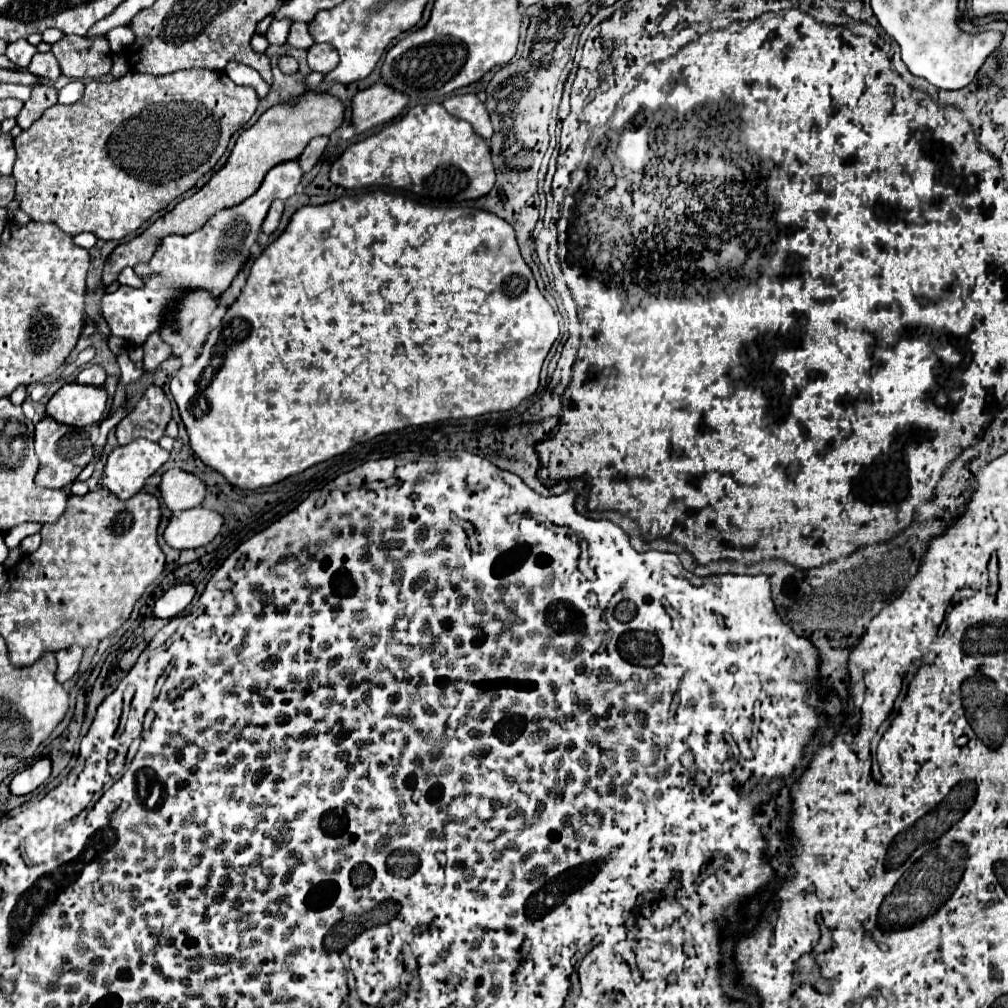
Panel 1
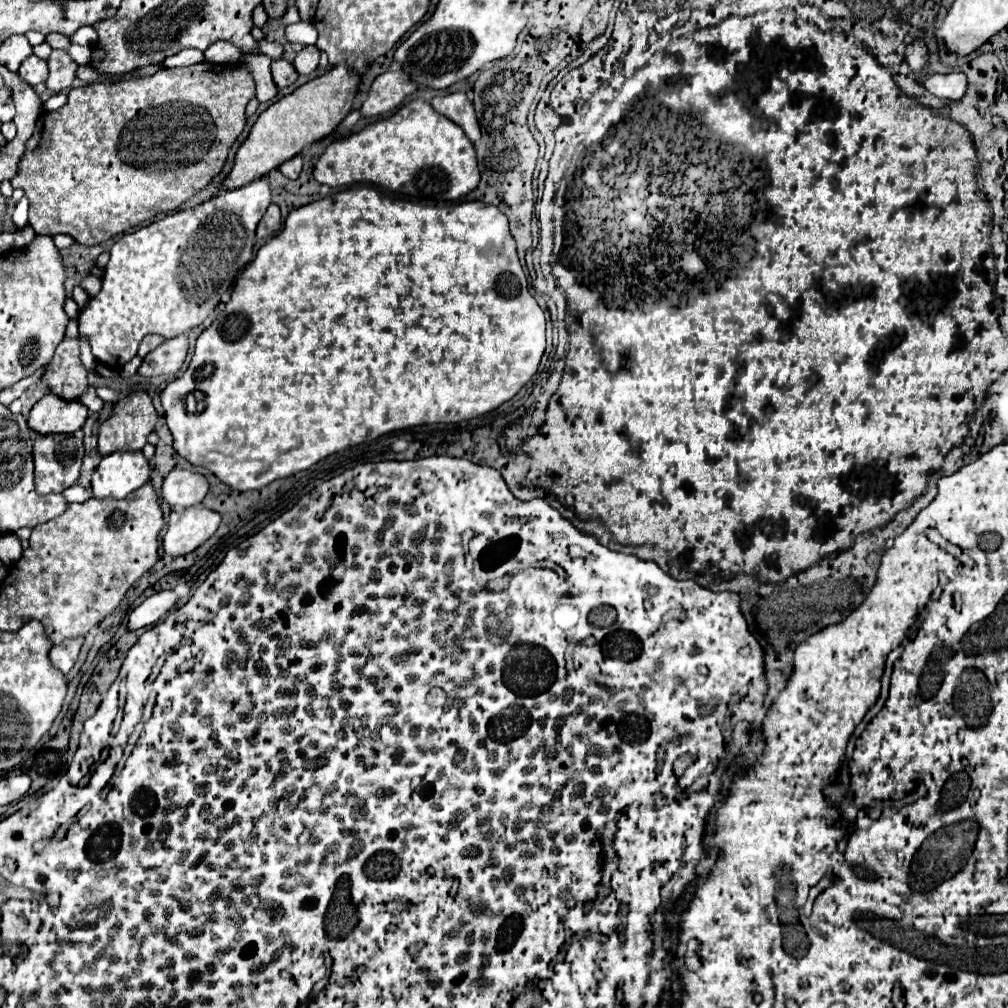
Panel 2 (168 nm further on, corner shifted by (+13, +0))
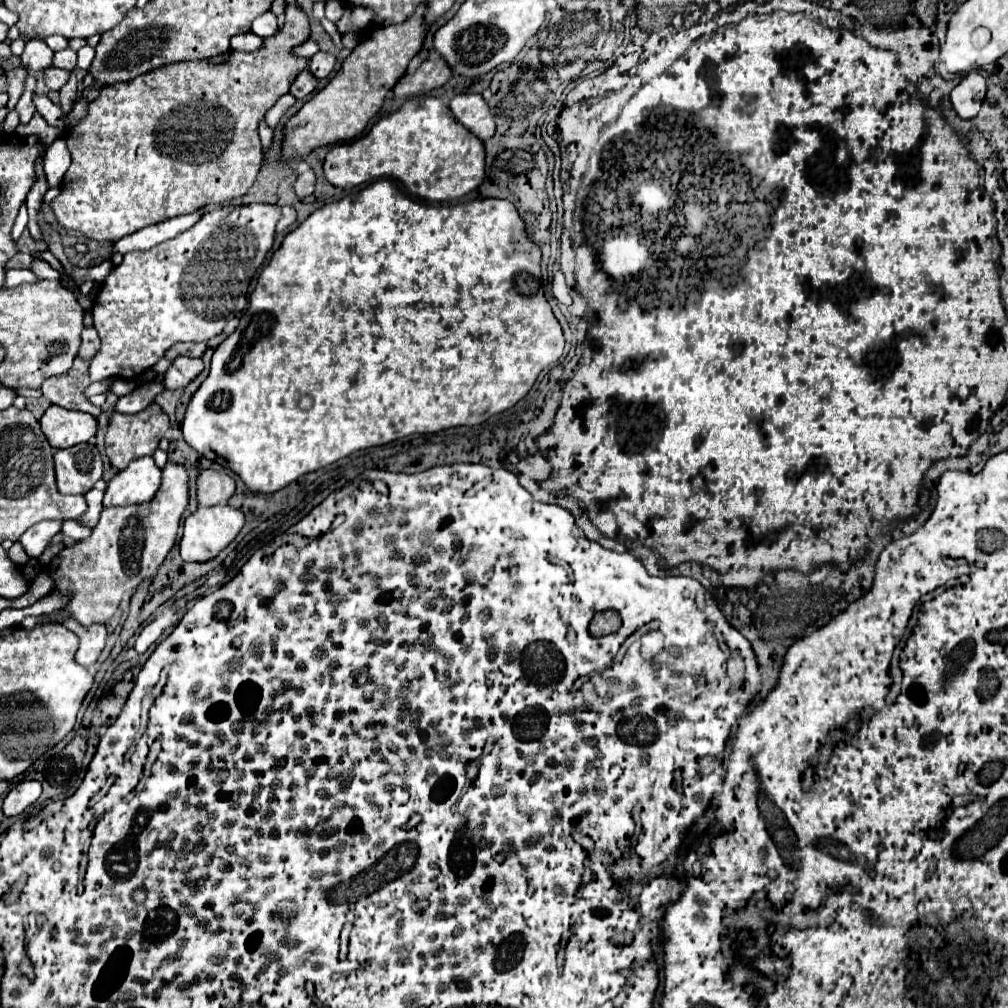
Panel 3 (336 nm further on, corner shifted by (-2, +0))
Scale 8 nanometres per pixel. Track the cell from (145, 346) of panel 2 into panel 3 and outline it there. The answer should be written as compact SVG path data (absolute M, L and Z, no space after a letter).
M177 343L167 351L167 359L175 359L179 355L185 357L203 357L203 353L207 351L207 343Z

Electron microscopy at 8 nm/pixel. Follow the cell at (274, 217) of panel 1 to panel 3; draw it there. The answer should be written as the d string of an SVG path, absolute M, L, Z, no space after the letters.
M283 207L281 209L281 219L279 219L279 223L277 223L277 231L281 233L281 231L285 231L289 225L293 225L295 223L295 209L293 207Z

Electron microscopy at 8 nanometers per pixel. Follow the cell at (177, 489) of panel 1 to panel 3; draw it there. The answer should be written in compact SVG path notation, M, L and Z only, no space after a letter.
M205 469L197 479L199 505L225 505L235 493L235 479L229 473Z

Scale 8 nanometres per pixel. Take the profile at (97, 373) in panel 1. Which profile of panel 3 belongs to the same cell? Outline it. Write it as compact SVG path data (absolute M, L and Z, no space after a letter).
M153 381L153 383L145 383L139 389L135 389L133 393L121 397L117 401L117 411L119 413L139 413L143 409L147 409L157 395L161 395L165 391L165 385L161 381Z

